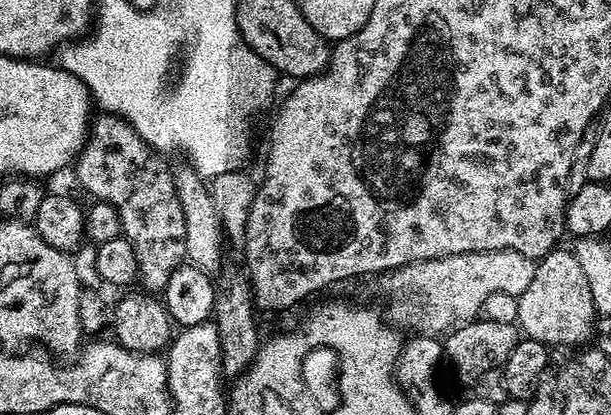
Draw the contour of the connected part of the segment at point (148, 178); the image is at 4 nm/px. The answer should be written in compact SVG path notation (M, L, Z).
M102 113L91 122L86 143L78 153L78 158L72 170L78 178L78 183L94 195L95 200L111 203L116 209L118 220L122 223L122 235L130 243L130 250L138 262L137 282L141 290L147 293L158 293L168 285L168 277L176 268L183 266L186 259L184 239L184 211L180 207L180 197L176 197L174 174L161 154L148 146L144 137L140 137L138 130L128 120L118 115Z

